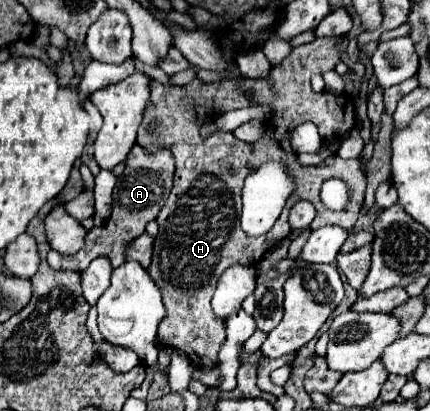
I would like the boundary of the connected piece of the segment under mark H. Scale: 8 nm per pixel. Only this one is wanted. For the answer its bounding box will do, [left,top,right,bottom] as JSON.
[136,37,366,363]

